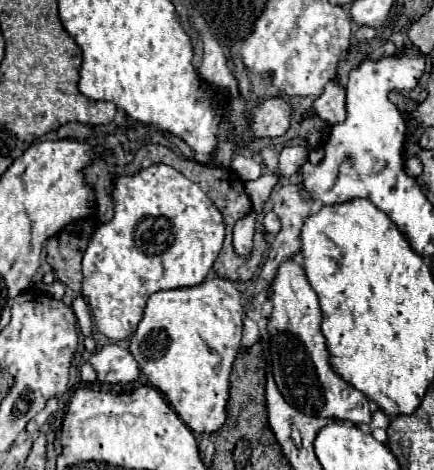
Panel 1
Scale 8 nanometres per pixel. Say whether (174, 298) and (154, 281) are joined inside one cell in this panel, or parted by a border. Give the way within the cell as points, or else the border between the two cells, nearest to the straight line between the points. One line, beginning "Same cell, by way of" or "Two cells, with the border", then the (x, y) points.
Two cells, with the border (128, 341), (137, 330), (143, 318), (147, 301), (153, 293), (178, 289), (179, 287), (192, 287), (206, 281), (206, 278), (210, 276)

